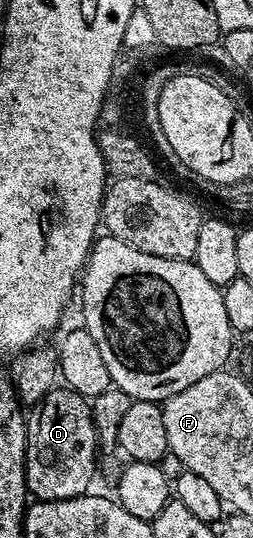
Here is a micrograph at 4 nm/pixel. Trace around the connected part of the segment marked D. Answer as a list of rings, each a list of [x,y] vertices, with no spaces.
[[[56,387],[53,391],[46,396],[37,406],[38,413],[29,414],[26,423],[26,491],[31,498],[39,501],[63,501],[64,499],[72,499],[73,497],[83,496],[87,492],[86,489],[94,481],[94,456],[100,453],[100,446],[98,443],[98,432],[94,426],[92,419],[92,411],[90,410],[90,401],[82,397],[78,393],[73,393],[71,389],[65,387]]]

